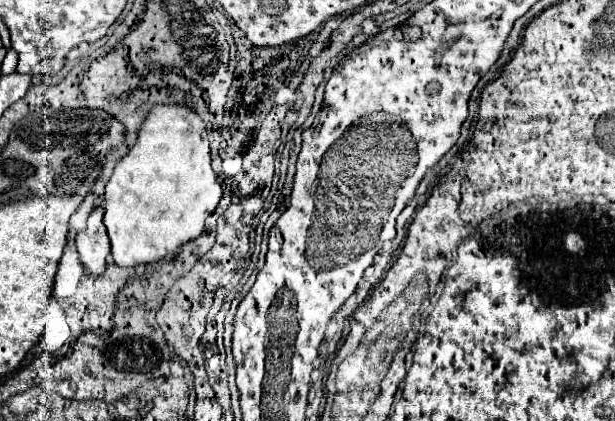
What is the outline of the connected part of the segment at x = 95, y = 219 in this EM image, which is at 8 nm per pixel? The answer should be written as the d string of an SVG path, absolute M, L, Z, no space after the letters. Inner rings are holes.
M93 208L87 218L87 230L77 234L77 250L79 262L83 264L85 272L93 278L103 276L109 260L109 238L103 226L103 210Z

